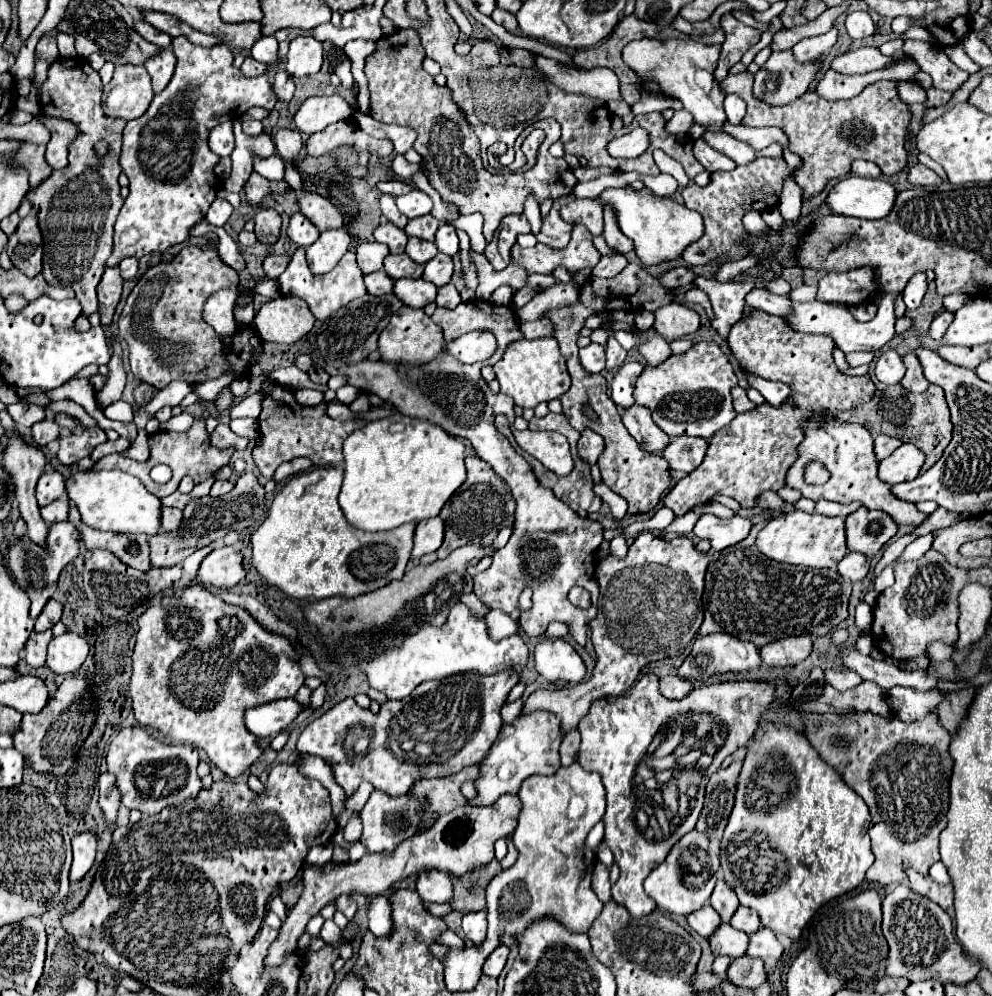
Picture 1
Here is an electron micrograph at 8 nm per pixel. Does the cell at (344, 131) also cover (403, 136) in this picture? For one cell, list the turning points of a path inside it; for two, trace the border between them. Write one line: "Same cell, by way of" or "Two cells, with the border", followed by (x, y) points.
Two cells, with the border (354, 118), (364, 133), (376, 139), (390, 140), (394, 146), (394, 152)

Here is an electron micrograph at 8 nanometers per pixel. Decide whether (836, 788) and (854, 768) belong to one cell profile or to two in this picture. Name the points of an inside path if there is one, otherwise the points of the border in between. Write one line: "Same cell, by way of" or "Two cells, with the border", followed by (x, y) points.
Two cells, with the border (817, 751), (820, 757), (830, 767), (833, 767), (834, 771), (838, 772), (844, 783), (847, 783), (864, 800), (869, 812)

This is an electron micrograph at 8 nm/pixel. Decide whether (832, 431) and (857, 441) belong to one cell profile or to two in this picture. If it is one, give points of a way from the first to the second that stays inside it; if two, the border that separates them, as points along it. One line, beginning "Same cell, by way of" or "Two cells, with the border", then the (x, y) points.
Same cell, by way of (851, 439)

